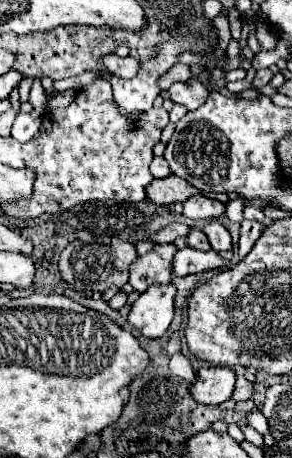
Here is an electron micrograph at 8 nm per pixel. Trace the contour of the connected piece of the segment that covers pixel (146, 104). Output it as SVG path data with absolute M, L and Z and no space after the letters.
M182 34L178 38L170 38L166 42L160 42L156 46L156 56L146 60L146 62L140 62L140 70L138 70L138 74L134 78L130 78L130 80L122 80L118 76L110 78L116 104L122 106L128 112L146 112L146 110L150 110L154 98L160 94L160 86L158 86L160 76L166 74L178 62L178 56L182 52L210 52L212 48L214 48L214 42L210 38L206 38L206 36L202 36L202 34Z

